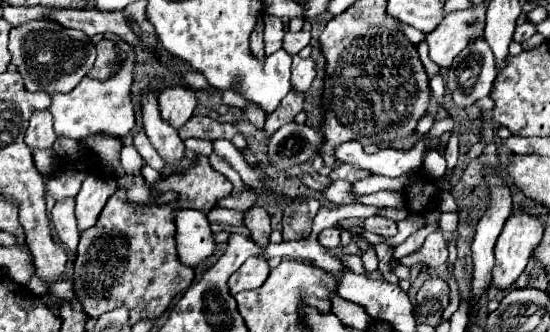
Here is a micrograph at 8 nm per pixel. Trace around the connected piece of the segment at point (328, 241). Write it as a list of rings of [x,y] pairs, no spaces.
[[[327,228],[319,234],[319,244],[327,250],[331,248],[337,248],[339,246],[339,230],[337,228]]]

